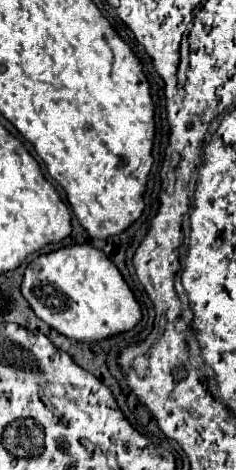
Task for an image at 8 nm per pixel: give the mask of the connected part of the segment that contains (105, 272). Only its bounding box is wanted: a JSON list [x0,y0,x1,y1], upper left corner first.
[22,244,142,342]

